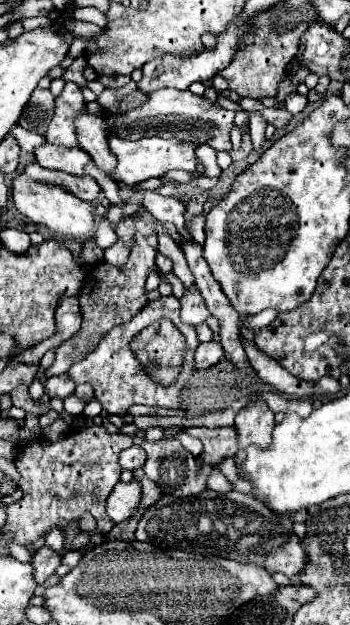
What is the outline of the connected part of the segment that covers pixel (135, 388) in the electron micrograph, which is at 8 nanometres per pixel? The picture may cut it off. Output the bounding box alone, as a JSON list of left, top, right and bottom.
[67,297,199,415]

